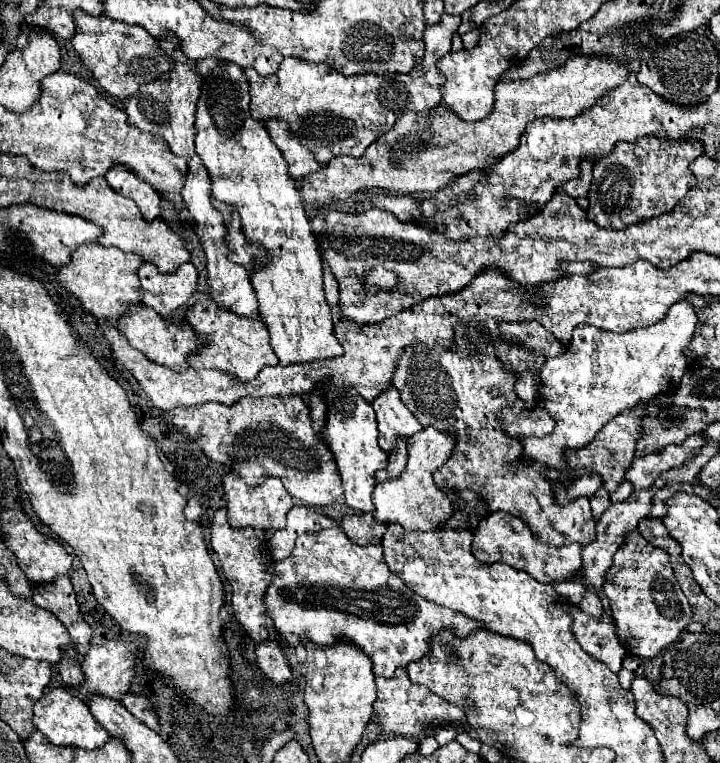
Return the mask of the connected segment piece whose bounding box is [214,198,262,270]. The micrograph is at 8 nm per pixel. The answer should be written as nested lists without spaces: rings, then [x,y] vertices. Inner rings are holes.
[[[214,198],[214,206],[224,214],[224,220],[228,224],[228,246],[230,246],[230,260],[246,266],[248,270],[254,268],[254,254],[260,254],[262,250],[254,250],[254,246],[246,246],[246,240],[242,238],[242,228],[238,226],[238,214],[230,210],[230,206],[218,202]]]

